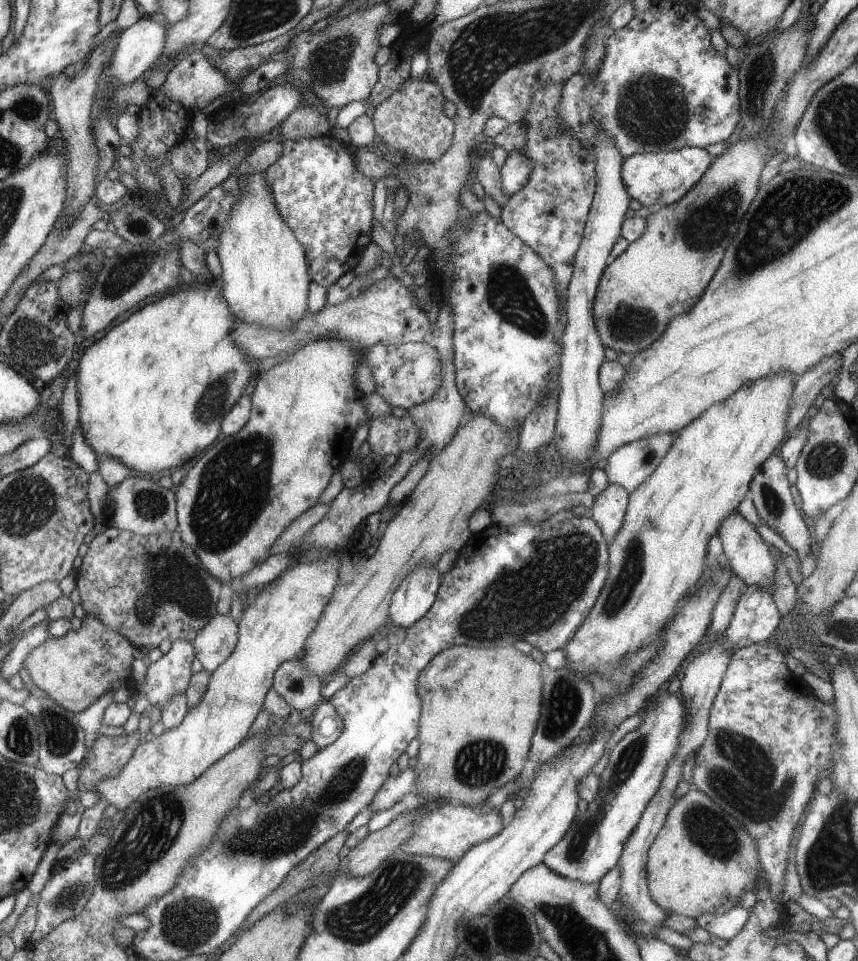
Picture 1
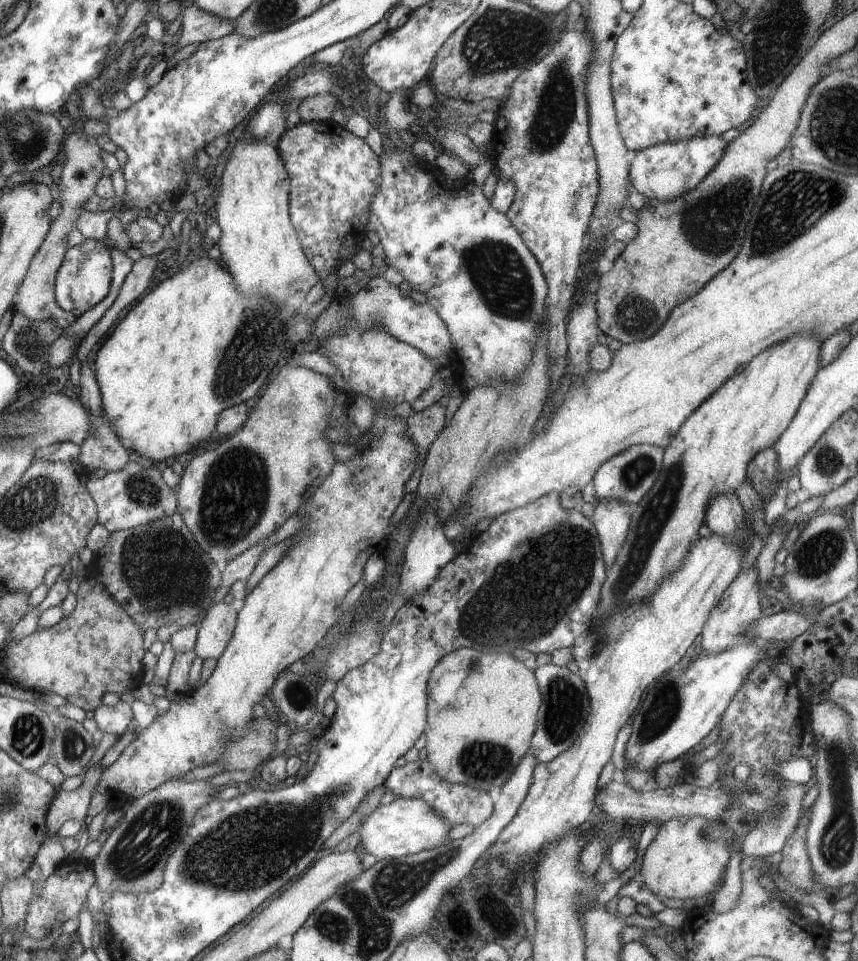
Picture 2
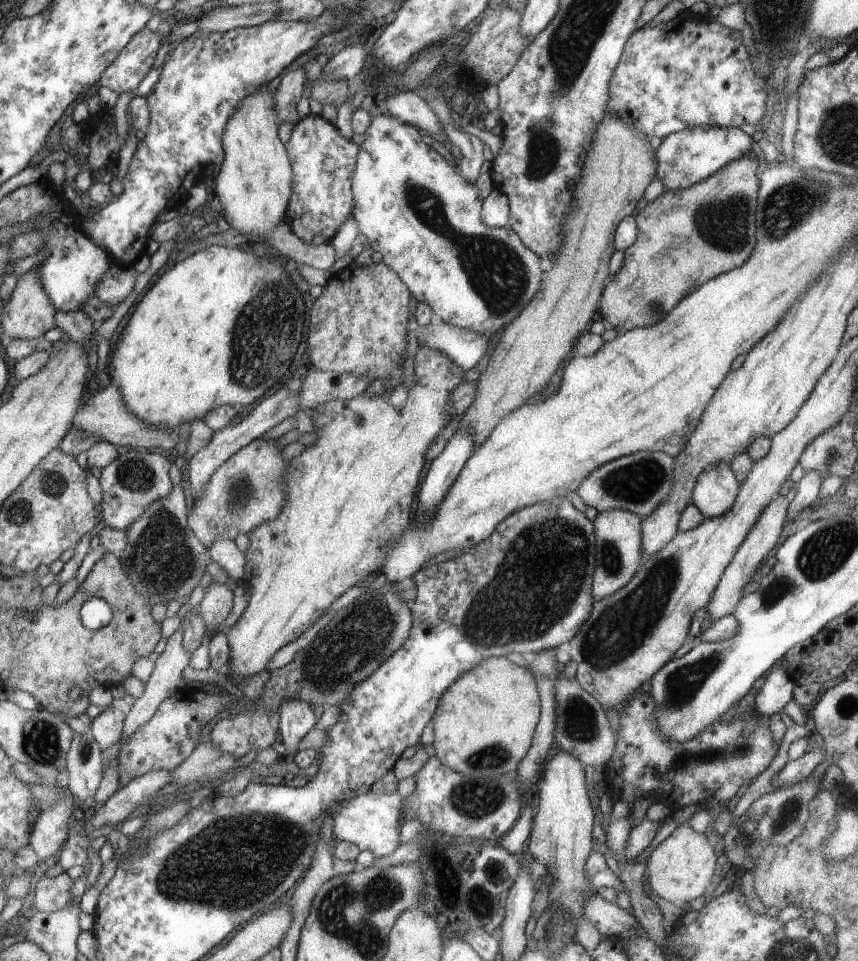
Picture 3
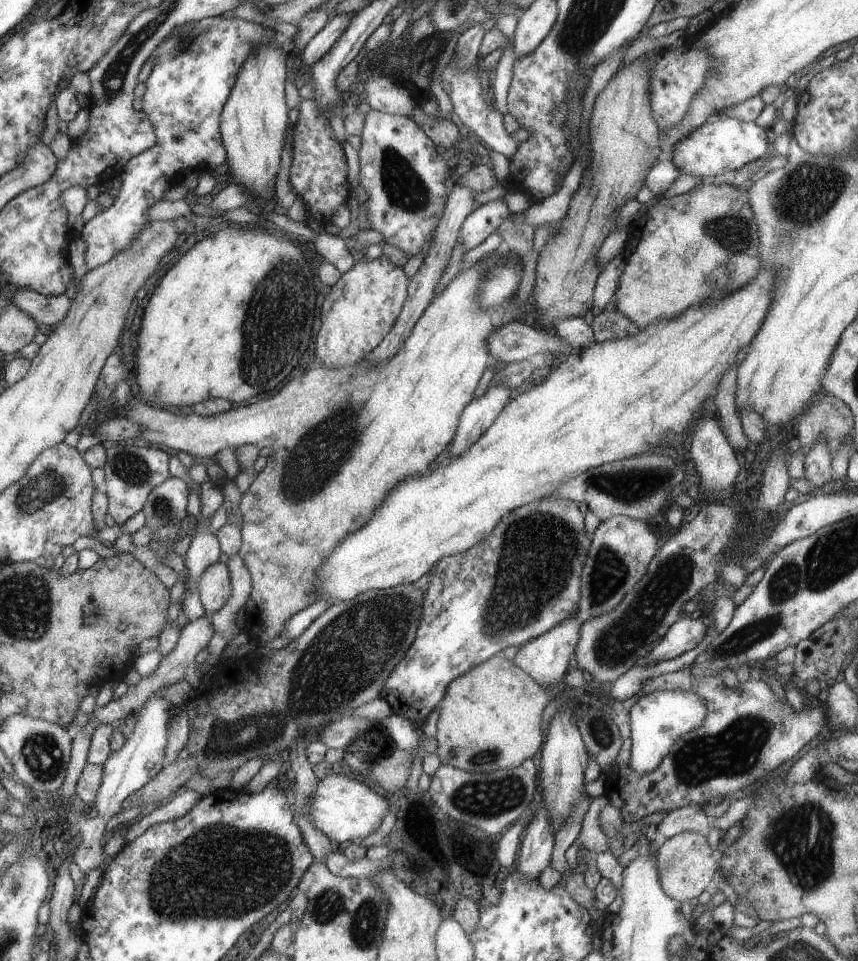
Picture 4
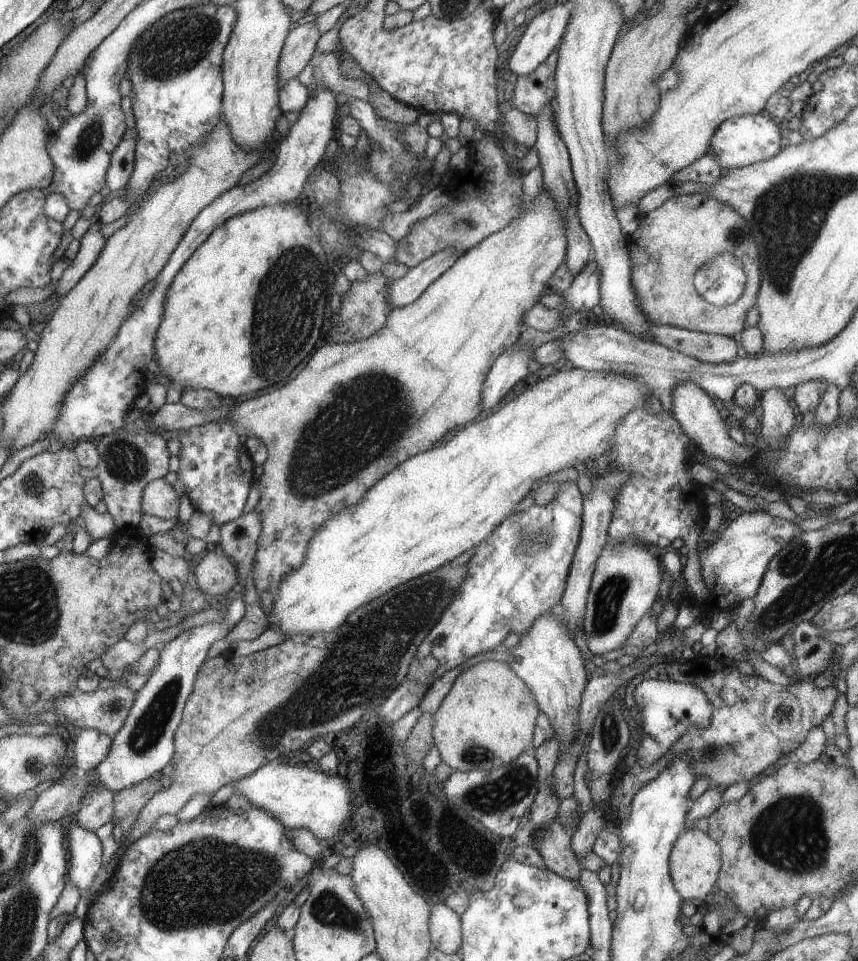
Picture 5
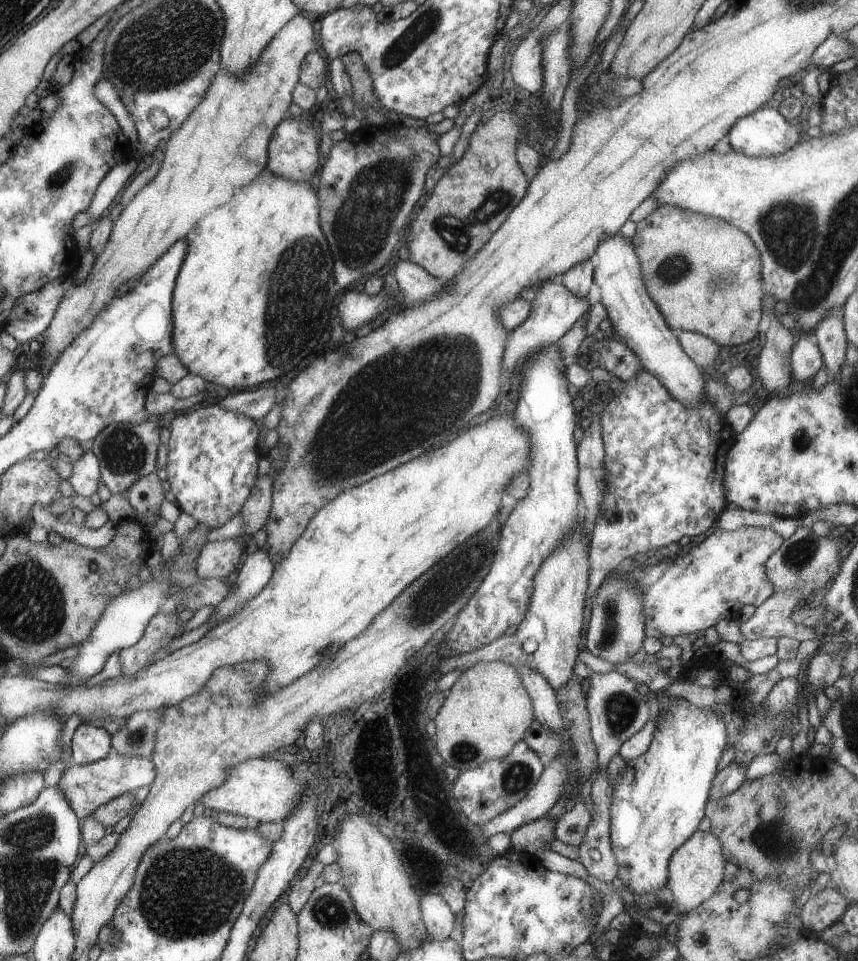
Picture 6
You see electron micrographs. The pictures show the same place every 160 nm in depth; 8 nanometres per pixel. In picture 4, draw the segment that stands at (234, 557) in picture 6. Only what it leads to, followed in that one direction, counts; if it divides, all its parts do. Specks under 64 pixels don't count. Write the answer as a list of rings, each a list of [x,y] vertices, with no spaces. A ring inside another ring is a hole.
[[[216,562],[201,574],[197,591],[208,616],[218,613],[230,600],[230,592],[233,592],[230,579],[231,574],[228,574],[228,567],[224,563]]]

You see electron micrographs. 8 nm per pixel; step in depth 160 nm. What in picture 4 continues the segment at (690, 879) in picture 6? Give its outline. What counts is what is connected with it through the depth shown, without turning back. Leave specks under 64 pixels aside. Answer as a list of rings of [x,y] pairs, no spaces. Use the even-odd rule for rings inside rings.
[[[692,831],[675,834],[660,846],[655,856],[659,870],[660,886],[664,892],[678,902],[686,903],[710,889],[716,872],[717,855],[710,846],[706,835]]]

